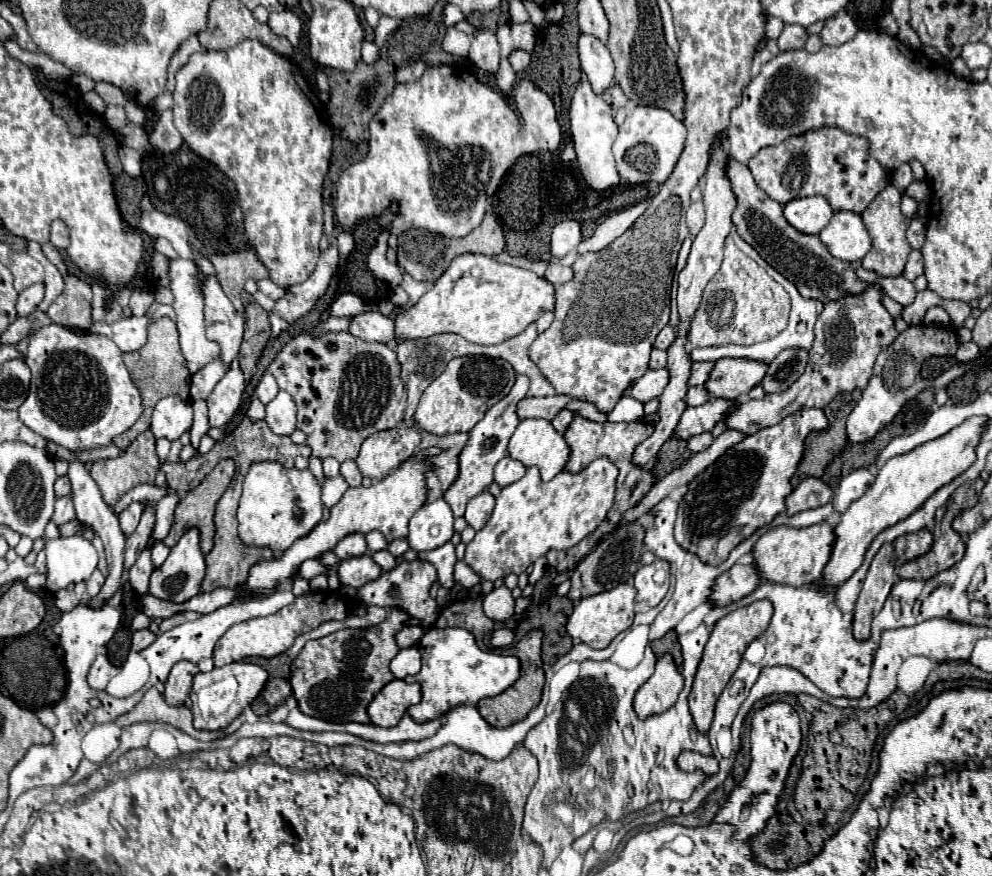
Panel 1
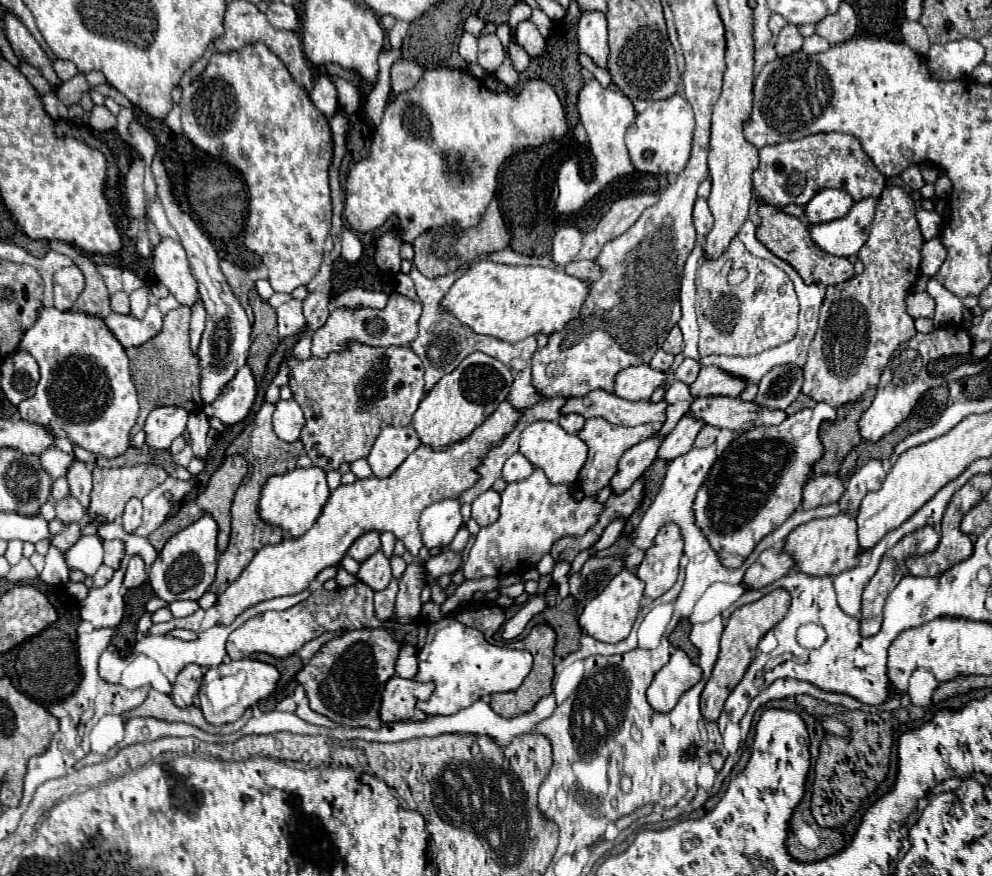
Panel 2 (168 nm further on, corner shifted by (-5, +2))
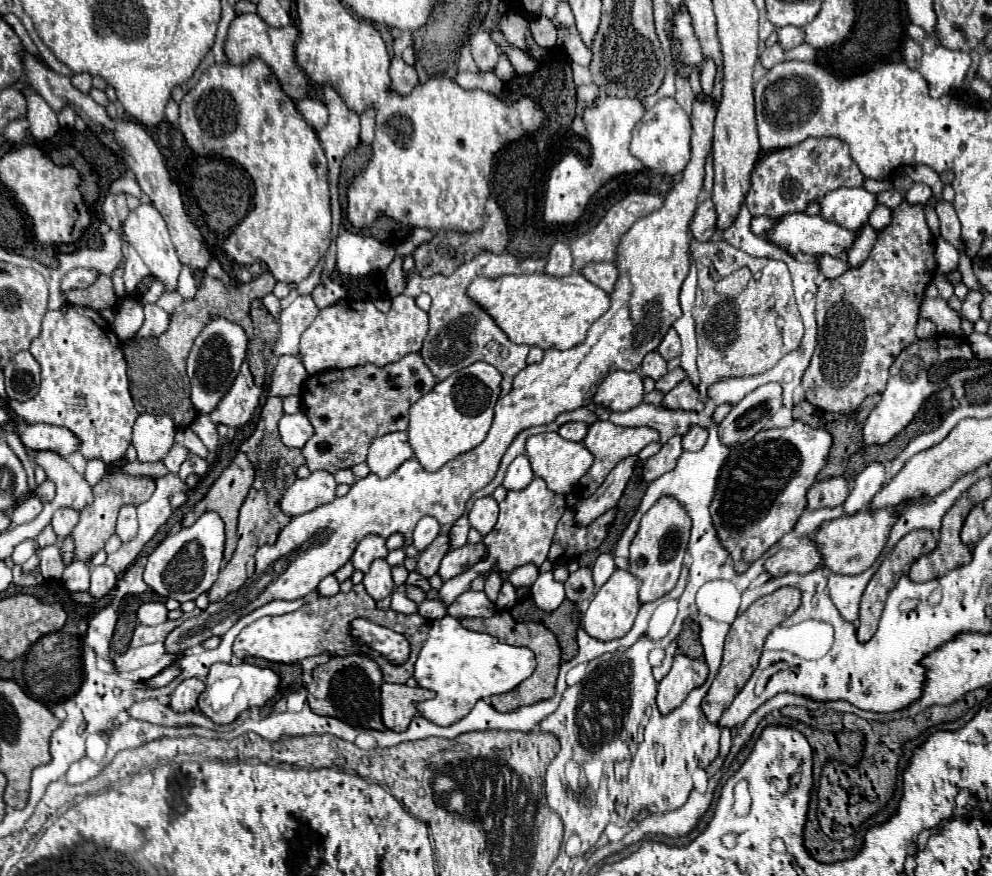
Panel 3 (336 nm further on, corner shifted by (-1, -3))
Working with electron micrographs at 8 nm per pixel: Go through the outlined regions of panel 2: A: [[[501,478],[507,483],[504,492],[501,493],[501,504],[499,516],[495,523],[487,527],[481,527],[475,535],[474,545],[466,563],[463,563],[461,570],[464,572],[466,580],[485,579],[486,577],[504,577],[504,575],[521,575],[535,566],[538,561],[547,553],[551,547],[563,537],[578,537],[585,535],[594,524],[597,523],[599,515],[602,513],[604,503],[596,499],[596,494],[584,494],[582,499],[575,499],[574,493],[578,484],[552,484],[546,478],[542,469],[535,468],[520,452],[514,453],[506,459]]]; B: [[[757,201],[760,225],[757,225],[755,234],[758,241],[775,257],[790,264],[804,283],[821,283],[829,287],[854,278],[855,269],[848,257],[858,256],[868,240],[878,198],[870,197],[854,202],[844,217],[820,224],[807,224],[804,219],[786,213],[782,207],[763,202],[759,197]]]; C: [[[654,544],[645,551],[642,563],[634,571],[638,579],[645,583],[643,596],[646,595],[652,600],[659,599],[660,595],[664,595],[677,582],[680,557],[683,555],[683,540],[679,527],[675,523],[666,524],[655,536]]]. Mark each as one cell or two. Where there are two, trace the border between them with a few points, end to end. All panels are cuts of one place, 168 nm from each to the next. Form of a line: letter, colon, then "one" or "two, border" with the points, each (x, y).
A: two, border (534, 467), (531, 473), (522, 480), (507, 483)
B: two, border (809, 224), (810, 239), (816, 245), (831, 254), (847, 258)
C: one

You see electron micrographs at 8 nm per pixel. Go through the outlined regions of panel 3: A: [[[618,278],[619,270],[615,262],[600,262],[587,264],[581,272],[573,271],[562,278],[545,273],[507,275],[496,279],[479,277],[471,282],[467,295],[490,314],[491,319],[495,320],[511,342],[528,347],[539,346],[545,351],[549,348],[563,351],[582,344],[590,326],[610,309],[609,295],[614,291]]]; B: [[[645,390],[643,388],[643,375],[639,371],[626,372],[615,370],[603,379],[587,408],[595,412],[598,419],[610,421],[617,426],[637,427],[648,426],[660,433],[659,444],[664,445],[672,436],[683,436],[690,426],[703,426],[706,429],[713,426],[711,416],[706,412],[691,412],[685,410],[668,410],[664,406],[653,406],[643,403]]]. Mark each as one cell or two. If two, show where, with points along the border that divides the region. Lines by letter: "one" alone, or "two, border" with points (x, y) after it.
A: two, border (580, 273), (595, 283), (609, 294)
B: two, border (591, 403), (593, 402), (611, 411), (624, 411), (638, 403), (642, 403)

